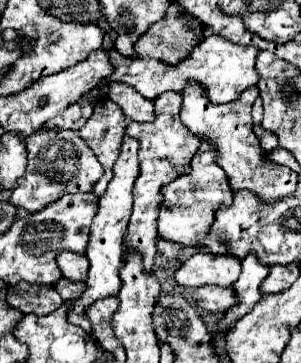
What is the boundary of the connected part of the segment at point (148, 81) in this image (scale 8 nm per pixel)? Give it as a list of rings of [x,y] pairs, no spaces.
[[[207,36],[203,42],[199,42],[191,56],[187,60],[183,60],[179,66],[167,66],[163,62],[155,62],[155,60],[133,60],[133,58],[125,58],[121,54],[117,54],[117,50],[111,50],[111,62],[115,66],[113,72],[113,82],[125,82],[129,86],[133,86],[135,90],[139,90],[139,94],[143,94],[149,100],[155,100],[159,94],[167,92],[167,90],[175,90],[175,92],[183,92],[185,86],[189,82],[197,82],[205,92],[207,98],[213,104],[227,104],[239,98],[239,94],[243,94],[249,86],[257,86],[257,70],[255,70],[255,58],[257,58],[259,50],[253,46],[241,46],[241,44],[233,44],[221,36]]]

